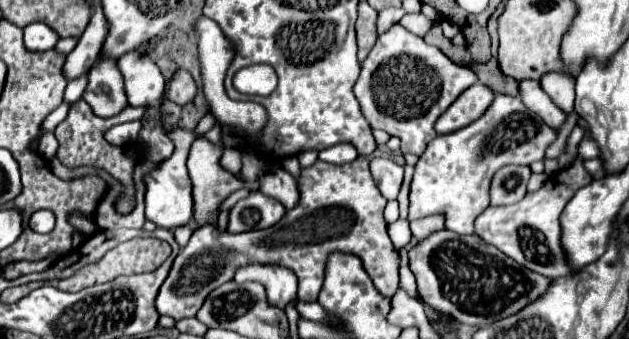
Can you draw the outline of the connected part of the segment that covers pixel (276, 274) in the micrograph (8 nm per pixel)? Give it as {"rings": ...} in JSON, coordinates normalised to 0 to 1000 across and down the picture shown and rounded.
{"rings":[[[390,782],[377,794],[374,829],[412,829],[424,853],[424,882],[434,900],[453,906],[472,870],[472,835],[463,794],[447,782]]]}

